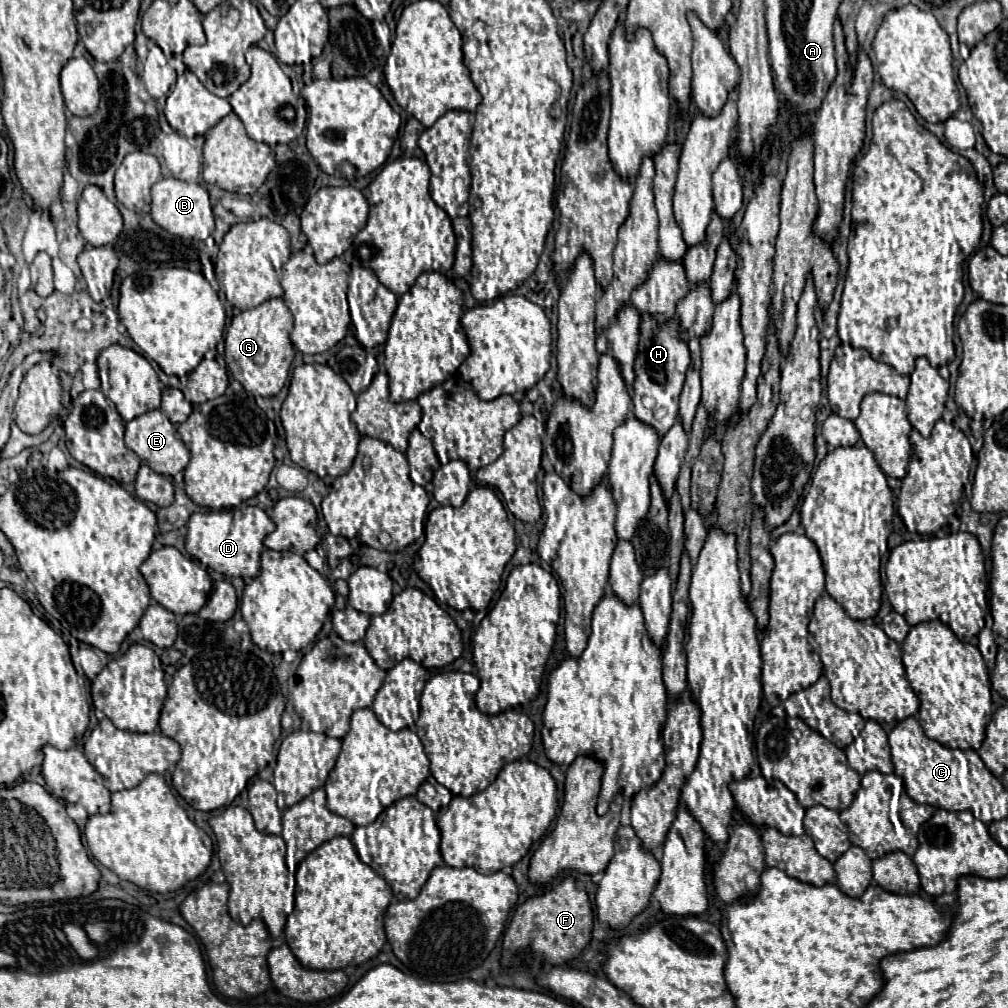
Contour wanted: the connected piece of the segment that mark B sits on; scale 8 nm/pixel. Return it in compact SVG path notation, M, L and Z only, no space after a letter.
M167 177L167 179L159 179L153 185L151 193L153 193L151 217L159 227L169 231L171 235L187 237L187 239L207 239L213 233L213 229L215 229L213 211L211 211L211 203L209 203L209 195L201 185L185 183L175 177Z

